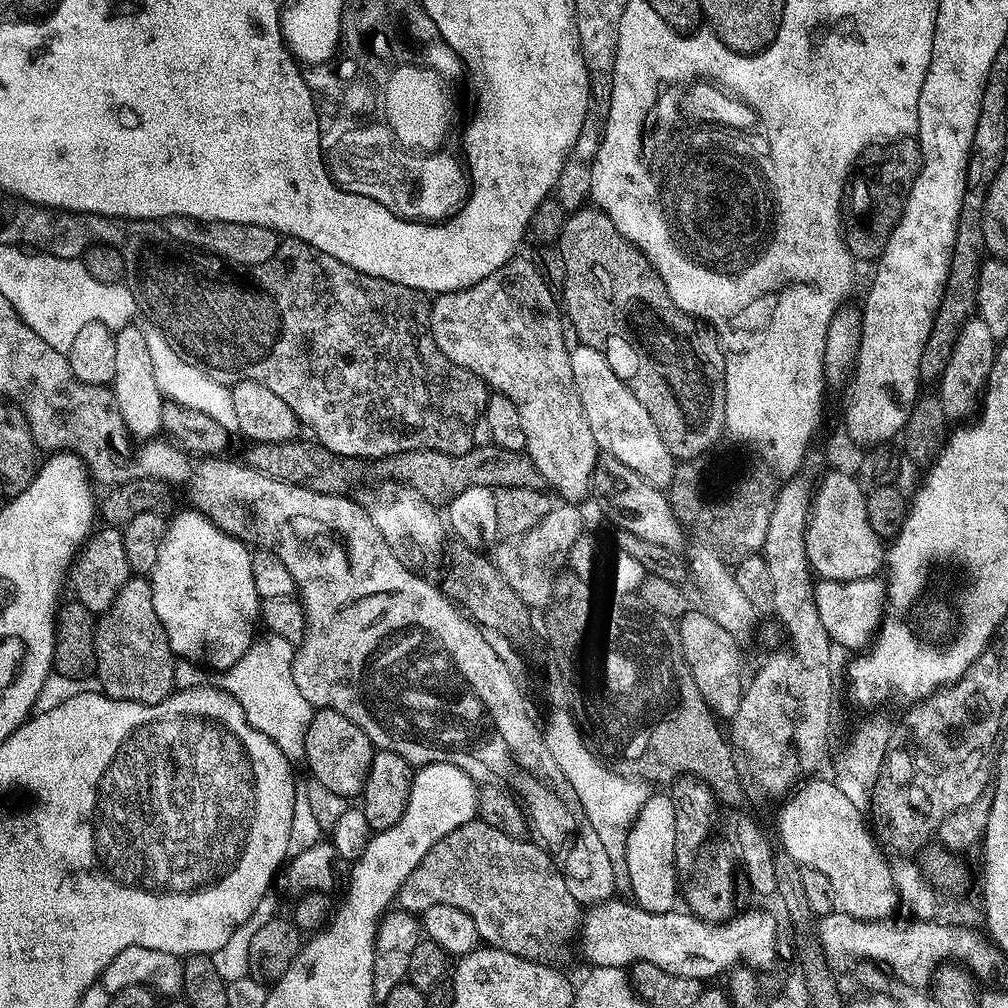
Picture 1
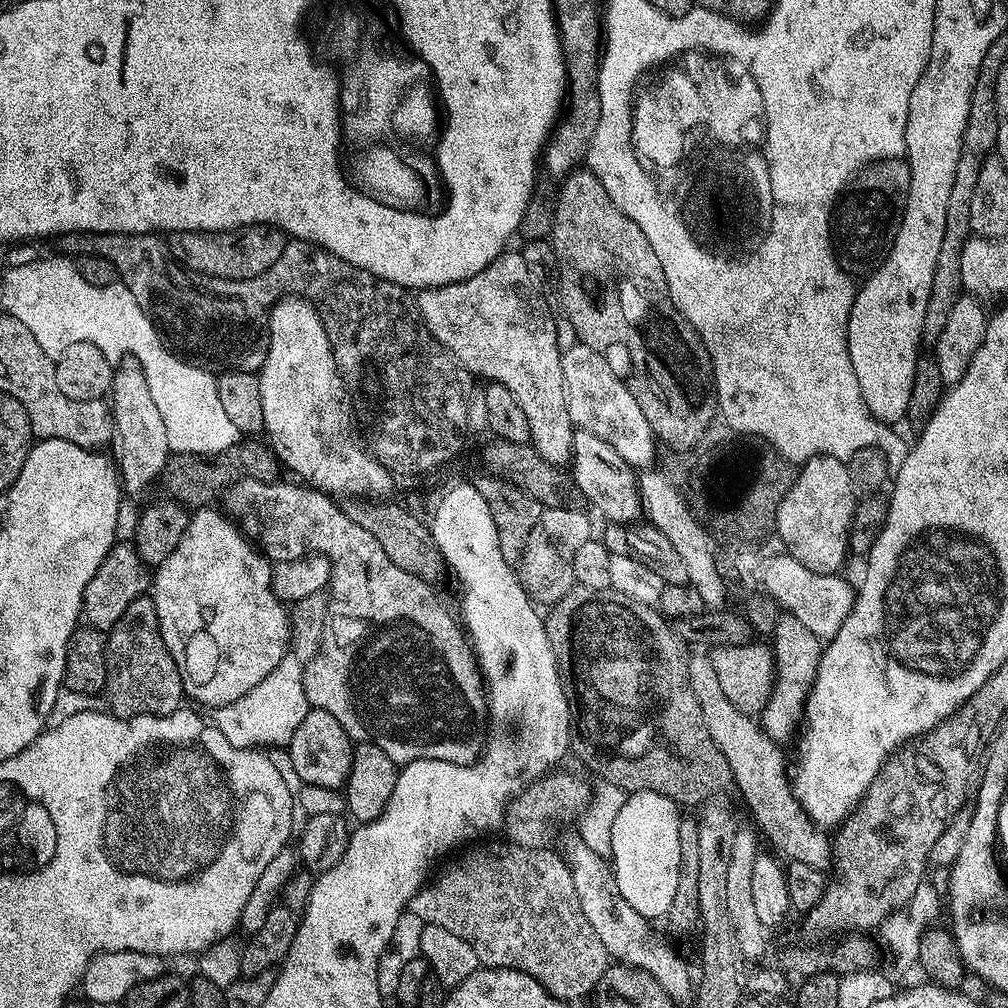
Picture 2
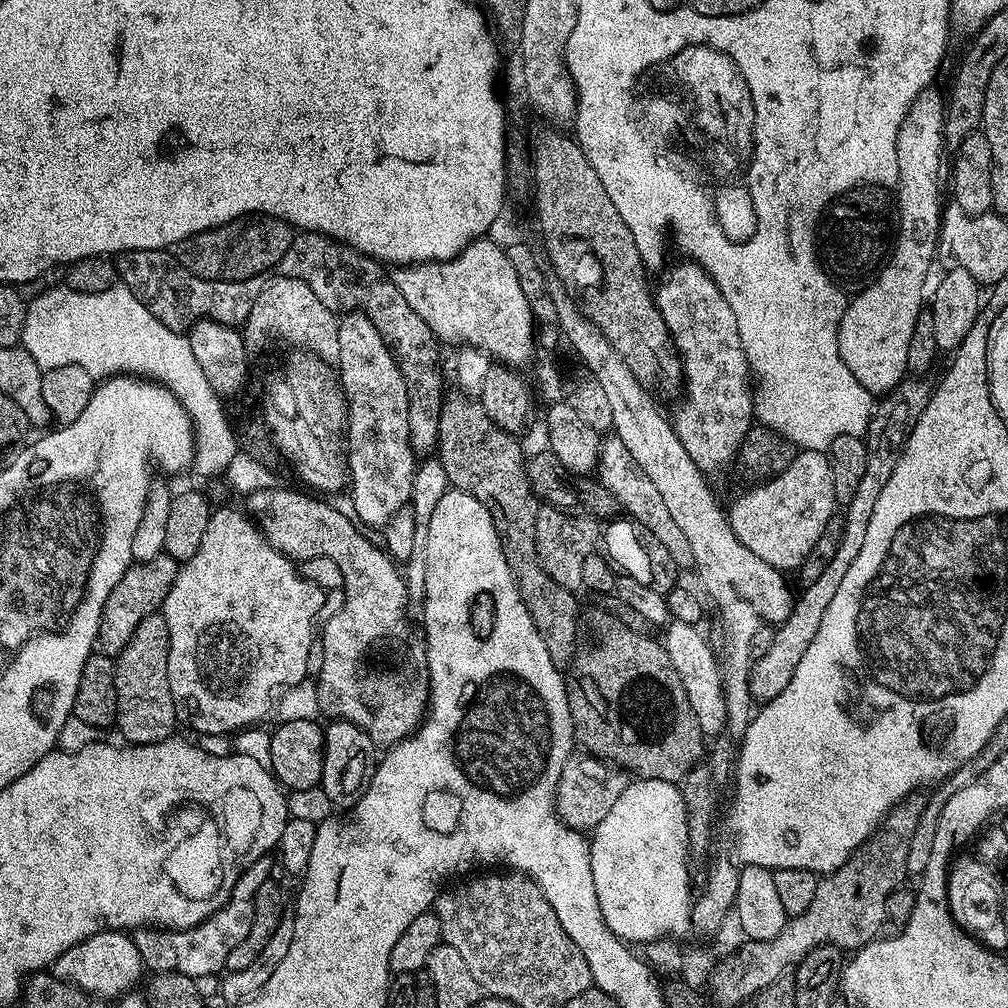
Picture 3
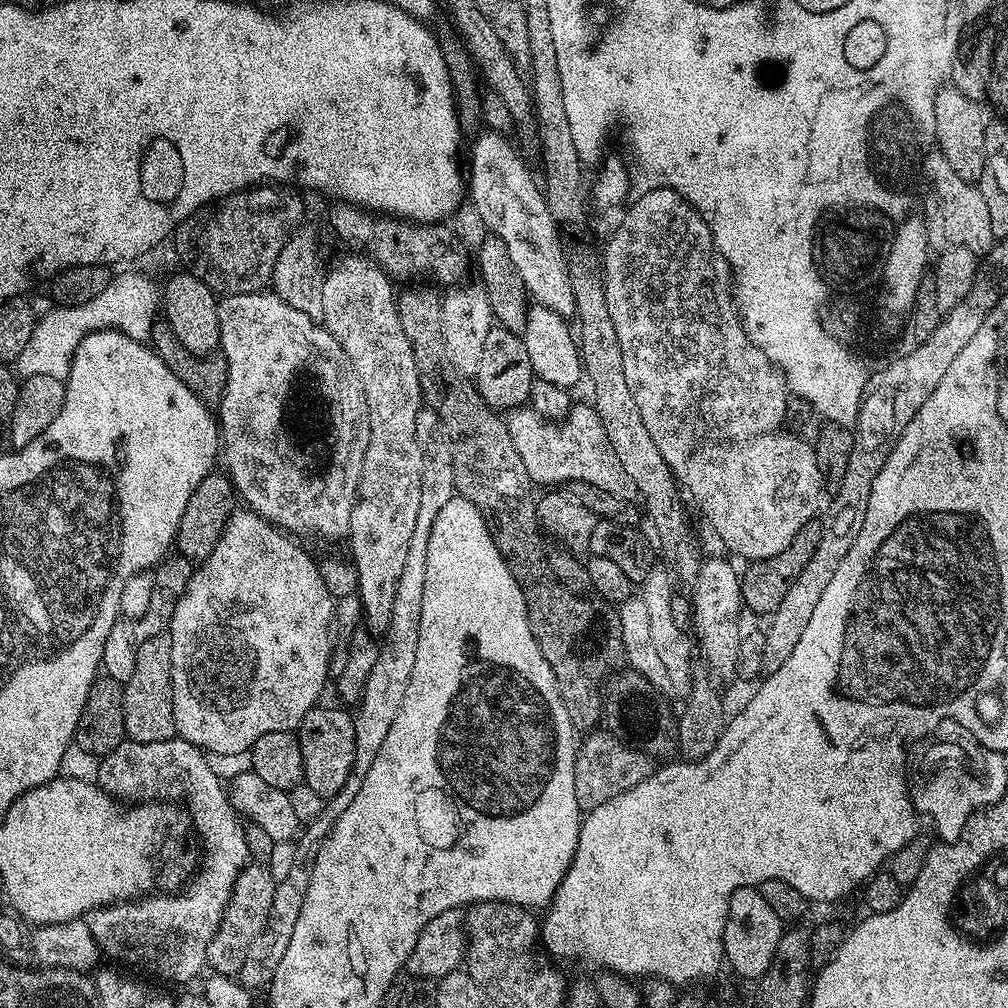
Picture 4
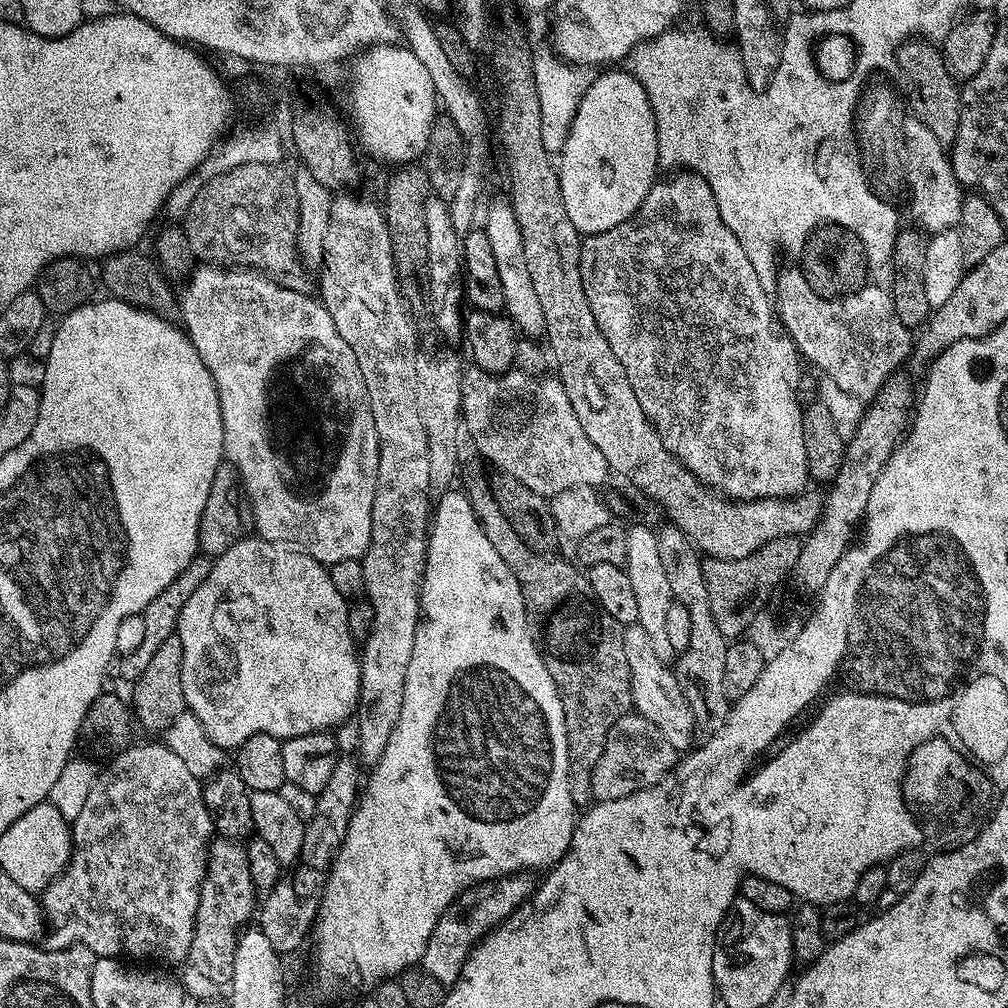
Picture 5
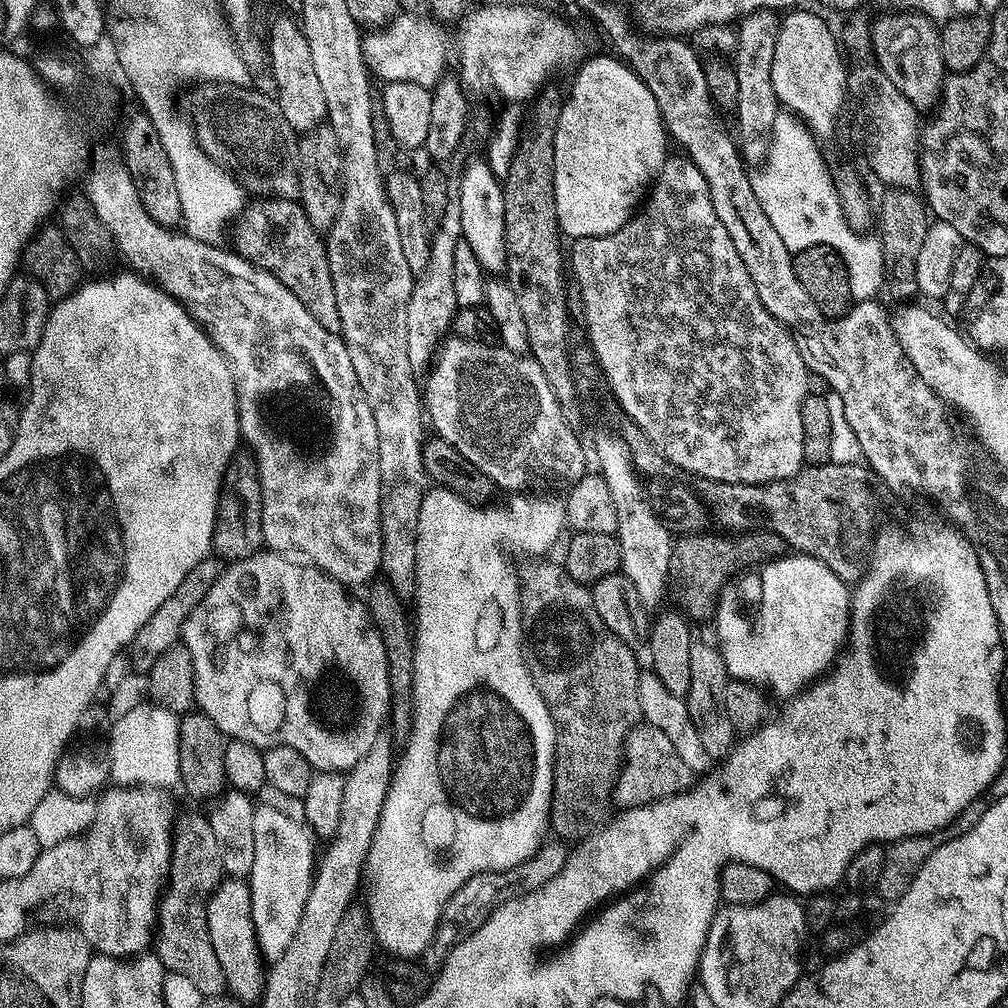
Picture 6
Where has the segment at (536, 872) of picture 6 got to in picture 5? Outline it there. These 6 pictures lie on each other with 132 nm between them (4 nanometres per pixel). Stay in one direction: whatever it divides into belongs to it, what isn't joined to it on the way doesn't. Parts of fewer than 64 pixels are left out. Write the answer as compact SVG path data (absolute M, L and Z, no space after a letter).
M531 871L516 872L512 876L499 876L496 880L487 880L468 888L438 918L438 926L434 926L434 934L430 934L430 942L426 942L422 971L430 974L439 984L451 986L460 977L462 966L473 948L507 916L512 915L521 904L531 897L538 887L538 880Z

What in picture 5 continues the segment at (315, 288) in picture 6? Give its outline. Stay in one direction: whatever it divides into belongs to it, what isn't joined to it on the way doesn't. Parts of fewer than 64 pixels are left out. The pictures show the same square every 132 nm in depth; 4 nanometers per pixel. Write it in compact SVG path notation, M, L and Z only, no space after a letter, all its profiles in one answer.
M250 162L209 179L190 202L182 227L197 261L261 272L278 286L311 293L314 280L308 277L309 269L298 254L298 194L294 194L292 172L282 167L279 163Z

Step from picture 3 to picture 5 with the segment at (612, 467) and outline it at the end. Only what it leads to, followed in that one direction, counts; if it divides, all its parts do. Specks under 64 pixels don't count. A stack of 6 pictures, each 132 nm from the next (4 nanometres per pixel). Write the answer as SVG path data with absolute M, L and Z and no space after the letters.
M472 366L463 373L460 381L460 415L462 428L472 439L472 444L493 464L493 469L518 478L522 486L534 490L540 496L551 498L562 490L570 490L570 486L600 486L610 469L606 458L602 458L598 446L586 438L586 430L574 418L574 406L570 406L570 398L566 398L566 390L559 379L541 379L519 370L502 373L484 372Z

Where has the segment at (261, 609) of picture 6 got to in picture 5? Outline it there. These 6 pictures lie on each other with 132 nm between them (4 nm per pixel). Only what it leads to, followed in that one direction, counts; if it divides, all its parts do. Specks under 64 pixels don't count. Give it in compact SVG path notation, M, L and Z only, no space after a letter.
M245 535L230 550L212 560L210 574L206 574L206 582L190 594L186 606L182 606L182 614L176 623L174 635L182 642L182 694L187 711L196 716L205 733L213 743L225 750L239 748L246 738L254 734L270 734L287 738L301 736L311 732L323 732L335 729L356 711L356 704L360 700L360 652L358 642L350 634L348 625L349 601L334 590L334 582L330 582L328 568L319 564L312 556L297 550L292 546L276 543L275 540L262 540L259 535Z

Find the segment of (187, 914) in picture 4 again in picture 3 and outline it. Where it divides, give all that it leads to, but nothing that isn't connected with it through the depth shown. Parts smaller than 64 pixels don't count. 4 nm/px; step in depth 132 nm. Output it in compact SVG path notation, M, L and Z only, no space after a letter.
M271 855L258 858L256 862L251 864L240 875L228 901L213 916L206 918L203 922L196 924L192 928L157 928L149 926L147 928L135 929L131 933L131 938L138 946L138 954L142 954L142 962L145 969L152 974L158 972L177 972L183 976L191 976L193 978L202 974L217 975L224 968L226 958L230 958L230 953L244 941L246 934L250 934L250 922L254 922L254 898L258 894L258 886L265 884L273 875L272 864L274 868L274 860Z

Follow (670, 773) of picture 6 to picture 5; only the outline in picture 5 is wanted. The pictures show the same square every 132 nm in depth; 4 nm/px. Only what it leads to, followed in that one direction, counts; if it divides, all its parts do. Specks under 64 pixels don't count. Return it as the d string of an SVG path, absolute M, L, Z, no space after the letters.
M629 714L618 718L614 726L610 726L610 734L606 738L606 746L602 750L602 758L592 771L592 800L617 800L626 798L626 794L634 794L640 788L649 788L659 782L667 772L672 771L678 763L678 754L654 722L639 714Z

